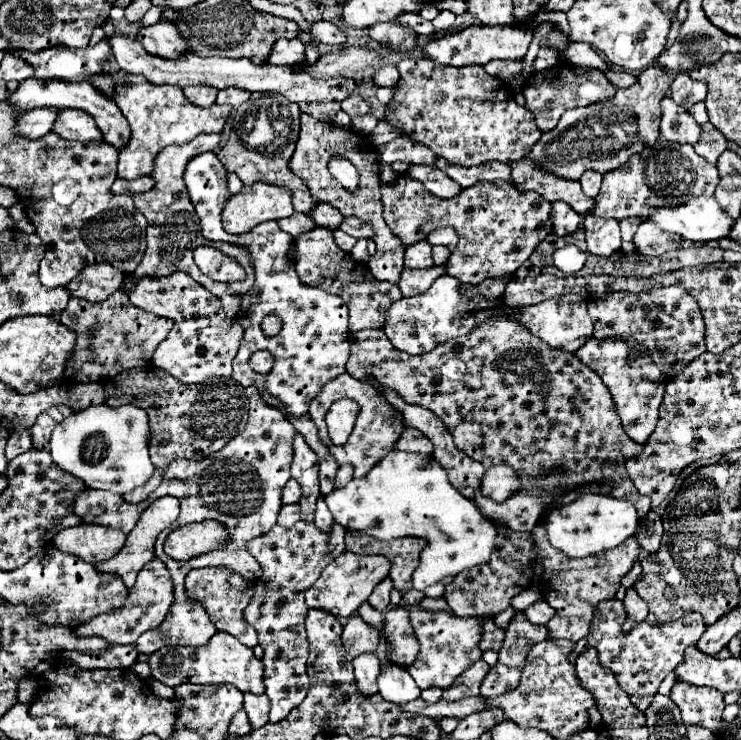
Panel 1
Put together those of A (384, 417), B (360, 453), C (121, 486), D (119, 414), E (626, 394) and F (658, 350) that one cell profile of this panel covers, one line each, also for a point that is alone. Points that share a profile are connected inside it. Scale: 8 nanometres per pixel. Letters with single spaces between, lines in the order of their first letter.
A B
C D
E
F

